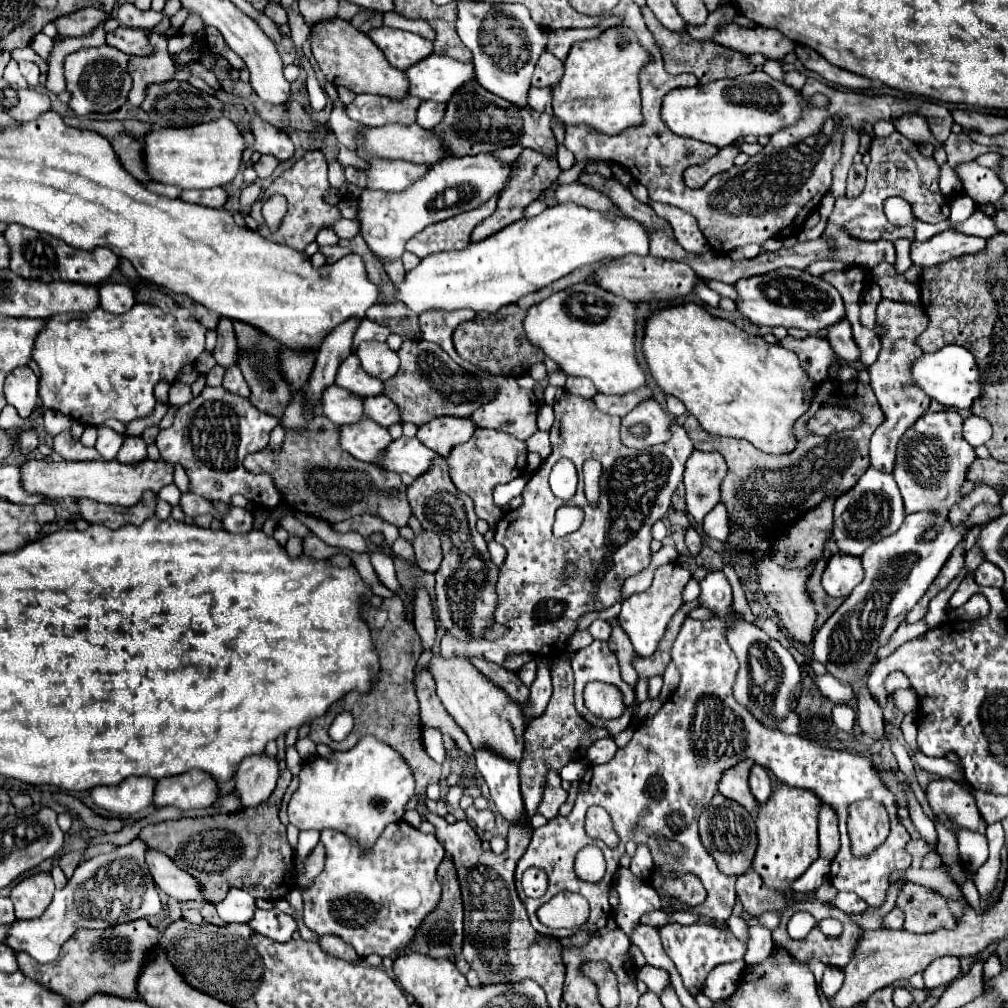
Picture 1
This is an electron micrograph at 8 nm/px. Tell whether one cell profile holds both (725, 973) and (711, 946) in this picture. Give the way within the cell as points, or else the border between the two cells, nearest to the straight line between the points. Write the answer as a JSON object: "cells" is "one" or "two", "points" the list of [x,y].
{"cells":"two","points":[[702,991],[703,985],[705,984],[708,974],[715,967],[718,967],[718,964],[742,962]]}

